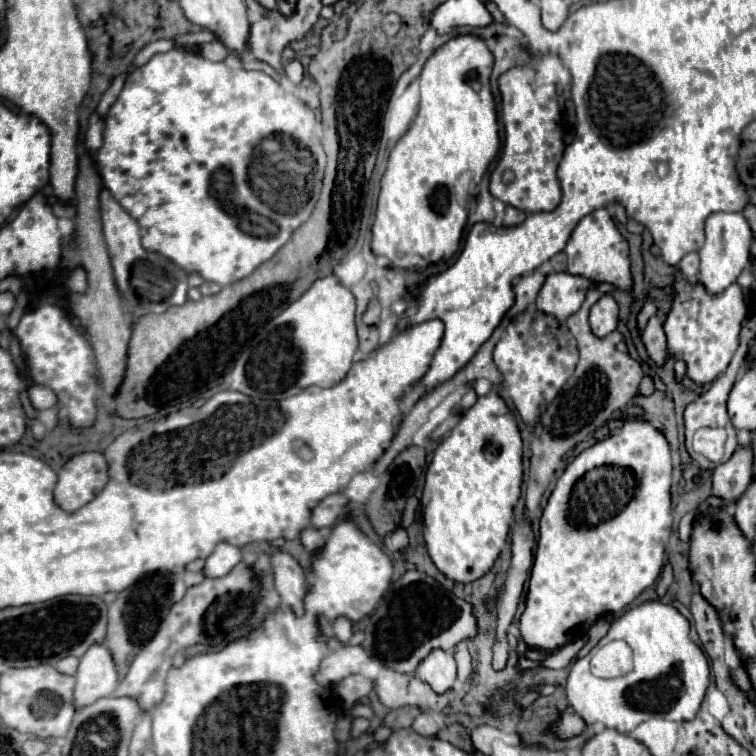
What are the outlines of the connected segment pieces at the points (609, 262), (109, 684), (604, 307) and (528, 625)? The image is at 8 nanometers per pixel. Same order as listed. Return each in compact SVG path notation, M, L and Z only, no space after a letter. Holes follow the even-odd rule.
M599 208L591 214L587 214L569 236L569 242L565 246L567 254L567 272L591 278L595 282L609 282L617 288L631 288L631 272L629 272L629 246L625 238L619 234L617 226L613 224L609 212L605 208Z
M91 644L91 648L79 658L75 680L75 704L79 708L115 692L119 674L105 644Z
M601 296L599 302L591 308L589 312L589 326L591 326L591 332L599 338L603 336L609 336L615 328L617 328L617 304L611 296Z
M631 420L625 422L619 434L613 434L589 450L581 452L561 474L557 480L557 486L553 494L549 496L549 502L543 510L543 516L539 520L539 540L535 550L535 560L529 576L529 588L525 598L525 610L519 618L519 640L527 644L531 650L543 650L543 652L555 652L557 648L569 644L571 640L583 638L587 634L587 628L591 628L599 616L603 614L617 614L623 608L627 608L633 600L639 598L643 590L655 584L663 560L665 560L665 548L669 536L671 536L671 454L669 444L665 436L651 426L647 420ZM603 464L615 464L625 466L635 472L637 478L637 490L631 498L631 502L625 506L625 510L615 516L609 522L603 522L589 530L579 530L567 522L567 506L569 506L569 494L573 484L591 468L603 466Z

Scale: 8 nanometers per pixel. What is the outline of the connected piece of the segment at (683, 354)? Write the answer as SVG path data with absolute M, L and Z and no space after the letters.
M679 276L671 284L671 288L673 298L663 324L667 336L667 350L675 360L681 358L685 362L689 380L693 380L699 386L711 384L717 376L721 376L727 370L739 346L741 324L751 312L751 302L747 300L743 288L737 282L719 292L719 296L711 296L707 288L703 288L703 284L691 284L683 276Z

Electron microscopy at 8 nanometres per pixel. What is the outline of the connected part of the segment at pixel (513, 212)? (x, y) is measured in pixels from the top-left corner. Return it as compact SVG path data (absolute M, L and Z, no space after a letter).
M507 206L503 224L505 224L505 226L517 226L517 224L521 224L521 222L525 220L525 216L527 216L527 214L525 214L523 210L517 210L517 208L513 208L513 206Z

